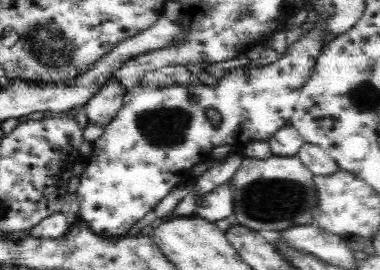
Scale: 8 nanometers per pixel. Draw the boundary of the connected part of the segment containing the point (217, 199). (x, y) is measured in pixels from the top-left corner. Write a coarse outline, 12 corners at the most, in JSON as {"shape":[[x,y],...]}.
{"shape":[[233,182],[198,202],[196,215],[215,222],[234,215]]}

